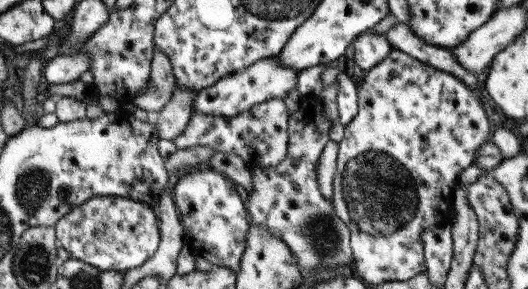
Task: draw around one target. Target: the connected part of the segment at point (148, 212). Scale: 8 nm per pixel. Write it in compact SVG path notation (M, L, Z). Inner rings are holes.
M90 197L54 225L55 238L74 258L99 271L126 271L142 265L159 242L159 222L150 205L124 197Z

